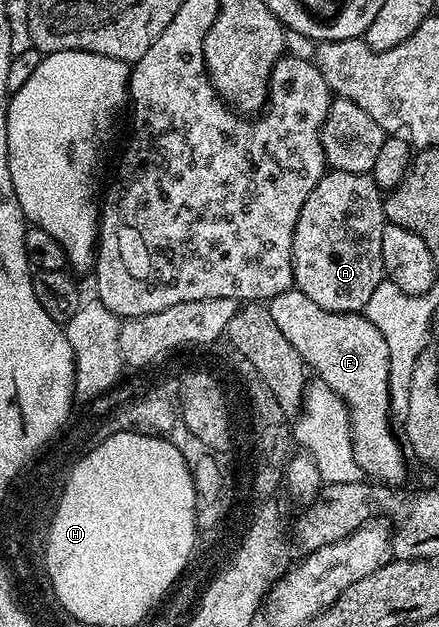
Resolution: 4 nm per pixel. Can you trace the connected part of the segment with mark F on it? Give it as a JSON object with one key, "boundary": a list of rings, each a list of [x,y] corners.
{"boundary":[[[292,287],[290,289],[286,289],[286,291],[284,293],[282,293],[281,295],[277,295],[276,297],[272,297],[270,302],[269,302],[269,308],[271,310],[271,314],[273,315],[274,321],[276,321],[276,323],[277,323],[278,329],[280,329],[281,332],[285,334],[285,339],[289,339],[289,343],[293,343],[293,347],[297,347],[297,351],[301,355],[301,359],[303,360],[303,364],[307,366],[308,370],[310,370],[310,372],[312,374],[314,374],[314,376],[316,378],[318,378],[318,380],[325,382],[329,386],[329,388],[331,388],[331,390],[333,392],[335,392],[335,394],[339,398],[341,398],[345,404],[347,404],[347,419],[348,419],[348,422],[349,422],[349,436],[351,438],[351,446],[353,447],[353,459],[363,469],[364,474],[366,474],[366,476],[368,478],[374,479],[376,482],[382,483],[384,486],[387,486],[387,487],[390,487],[390,485],[397,484],[398,481],[405,480],[406,477],[407,477],[407,461],[406,461],[405,458],[403,458],[404,446],[401,444],[401,441],[400,441],[401,446],[399,446],[399,441],[398,441],[397,438],[395,438],[394,431],[391,430],[391,424],[393,424],[393,418],[392,418],[392,415],[391,415],[391,392],[389,391],[389,345],[387,343],[385,343],[385,335],[381,335],[381,331],[377,331],[377,327],[373,327],[373,323],[369,323],[369,319],[362,312],[357,312],[357,313],[334,313],[333,311],[325,311],[321,307],[317,307],[317,303],[313,303],[313,299],[309,299],[309,295],[305,295],[304,293],[301,292],[300,289],[294,288],[294,287]]]}

